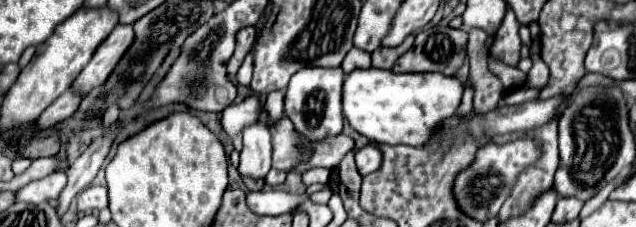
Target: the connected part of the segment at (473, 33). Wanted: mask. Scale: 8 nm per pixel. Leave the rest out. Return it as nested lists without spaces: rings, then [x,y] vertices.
[[[469,29],[469,59],[471,59],[471,81],[475,89],[475,113],[485,115],[491,111],[497,101],[503,97],[505,89],[501,81],[487,69],[487,53],[485,53],[487,33],[483,29]]]

